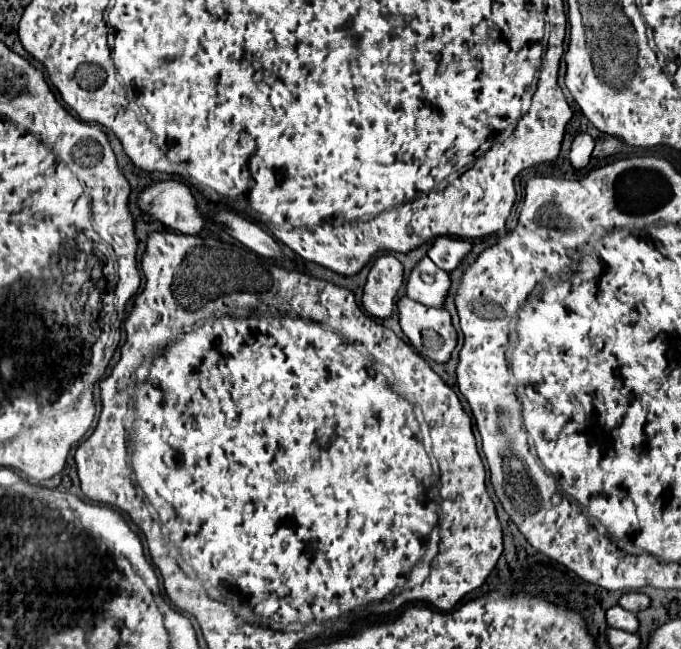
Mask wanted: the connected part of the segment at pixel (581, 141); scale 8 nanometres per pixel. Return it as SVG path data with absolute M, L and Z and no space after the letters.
M579 133L571 145L569 161L575 169L583 169L589 163L589 155L593 151L593 139L587 133Z

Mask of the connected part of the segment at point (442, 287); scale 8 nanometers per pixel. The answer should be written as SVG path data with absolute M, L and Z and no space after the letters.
M423 257L407 281L407 295L427 307L443 307L449 293L449 275L439 269L429 257Z

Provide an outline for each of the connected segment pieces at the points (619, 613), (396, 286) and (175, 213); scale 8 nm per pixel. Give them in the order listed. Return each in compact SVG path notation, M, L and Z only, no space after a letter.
M615 605L607 611L607 623L609 627L617 627L617 629L625 629L625 631L637 631L639 629L639 619L635 613Z
M393 255L377 257L369 271L363 291L365 311L379 319L391 317L401 285L403 285L403 265Z
M161 181L147 187L141 193L139 207L157 217L163 225L187 235L199 235L209 223L209 219L199 213L189 187L179 181Z

